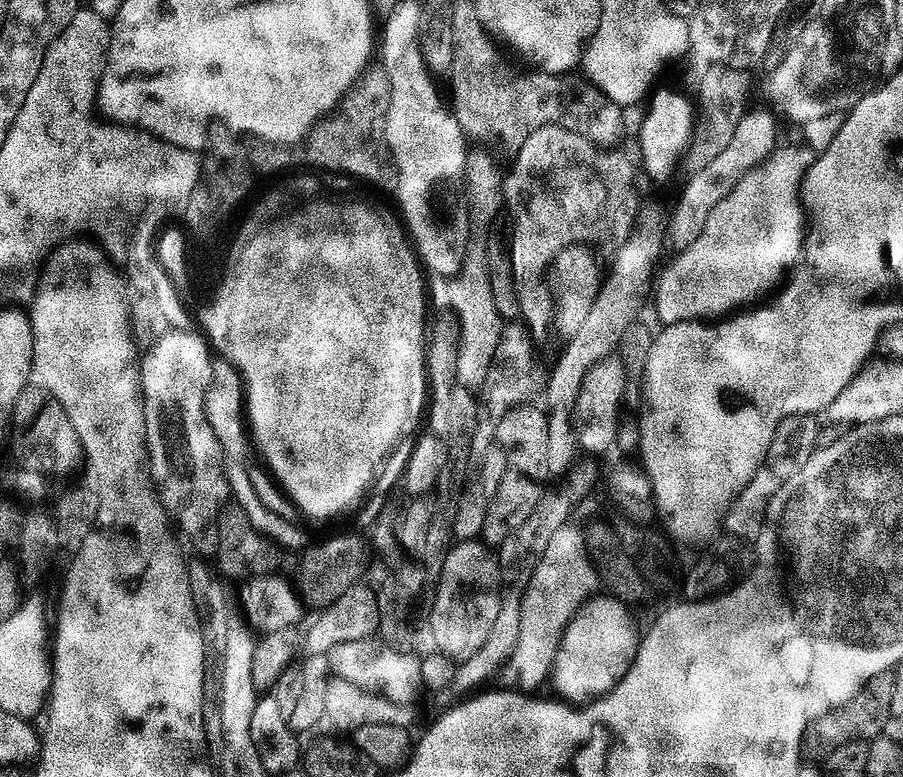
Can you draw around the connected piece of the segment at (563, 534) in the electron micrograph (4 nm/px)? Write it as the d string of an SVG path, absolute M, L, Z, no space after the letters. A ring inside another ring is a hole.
M566 522L548 537L548 544L540 553L534 574L528 579L528 588L520 598L518 640L512 657L502 669L502 677L508 683L505 685L516 690L536 690L532 688L549 679L560 637L564 635L564 629L572 617L597 591L596 584L598 588L592 557L584 547L584 533L579 527L575 528L572 522Z

